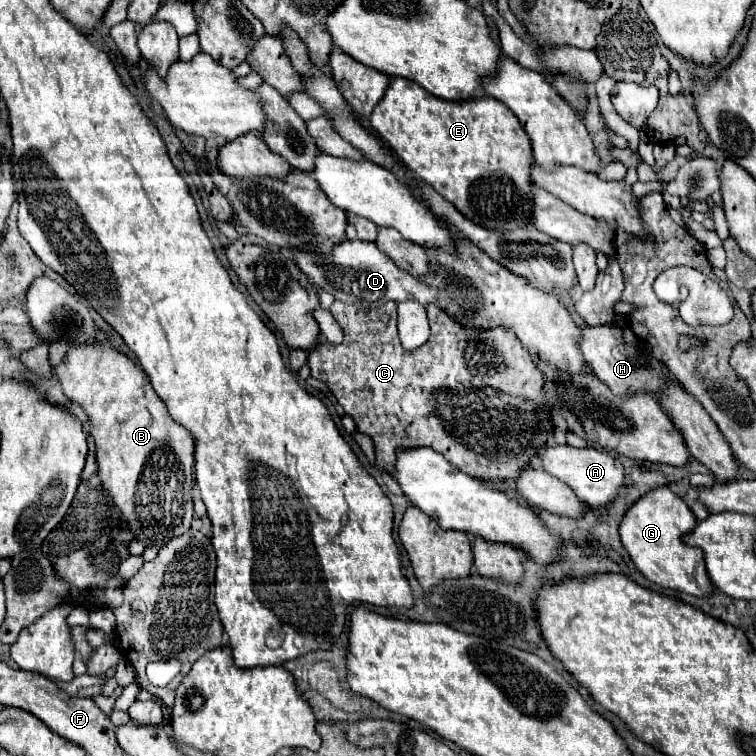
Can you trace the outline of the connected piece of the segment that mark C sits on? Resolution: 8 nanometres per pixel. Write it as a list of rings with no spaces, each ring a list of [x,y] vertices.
[[[334,302],[330,312],[344,332],[344,342],[332,344],[324,340],[312,348],[308,352],[310,374],[330,388],[344,412],[356,422],[356,430],[372,438],[376,464],[386,472],[394,470],[396,448],[430,446],[468,476],[480,480],[510,480],[546,444],[546,432],[552,432],[552,424],[546,406],[542,406],[544,378],[512,330],[478,330],[478,336],[472,336],[440,312],[436,304],[428,304],[430,338],[416,350],[404,350],[396,330],[396,302],[372,306],[372,310]]]

